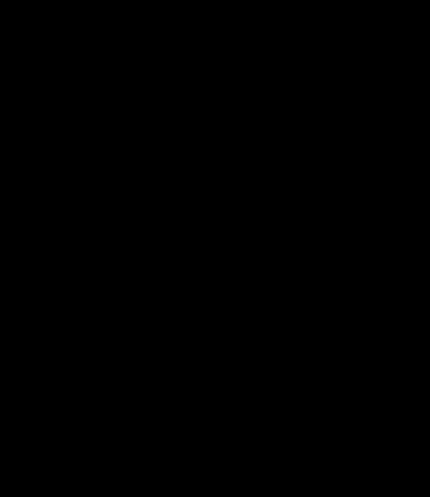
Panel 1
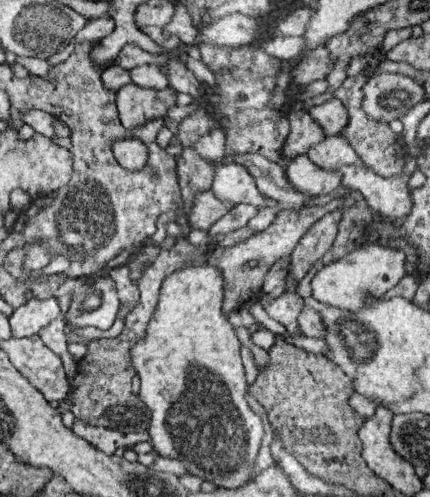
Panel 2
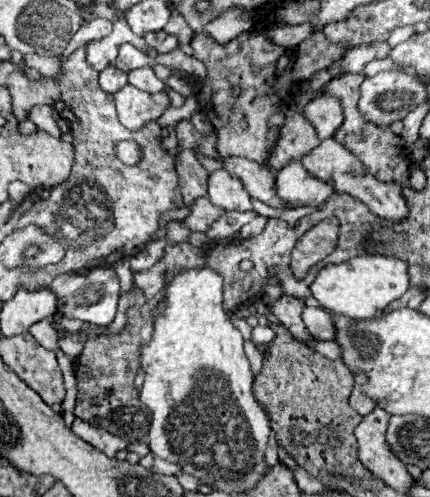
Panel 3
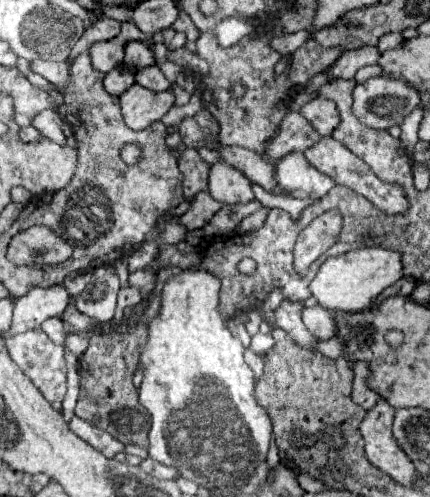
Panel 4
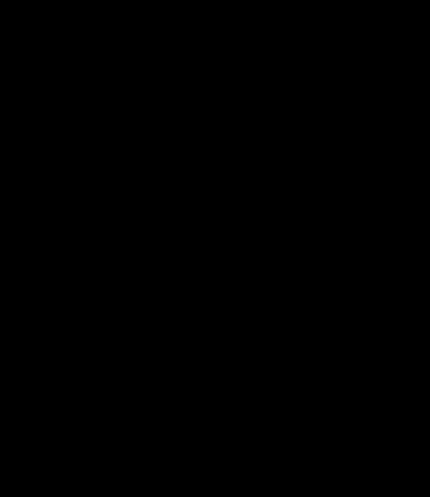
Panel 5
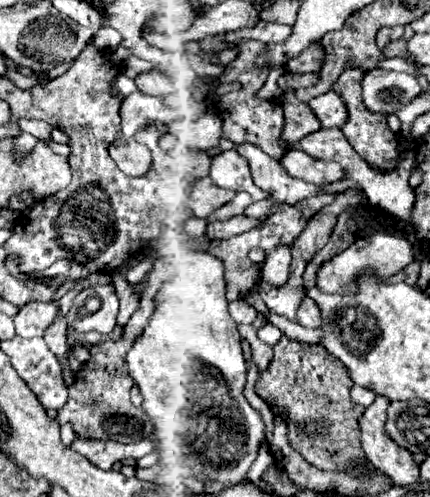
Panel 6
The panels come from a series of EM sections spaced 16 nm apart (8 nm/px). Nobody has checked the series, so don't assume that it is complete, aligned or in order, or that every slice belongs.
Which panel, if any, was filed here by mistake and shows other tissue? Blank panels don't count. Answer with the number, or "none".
none

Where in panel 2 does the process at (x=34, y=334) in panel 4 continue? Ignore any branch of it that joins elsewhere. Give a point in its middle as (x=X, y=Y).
(x=43, y=368)

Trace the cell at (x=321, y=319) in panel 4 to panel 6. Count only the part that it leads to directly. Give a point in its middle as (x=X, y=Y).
(x=309, y=316)

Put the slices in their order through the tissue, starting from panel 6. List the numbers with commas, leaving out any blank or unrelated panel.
6, 2, 3, 4

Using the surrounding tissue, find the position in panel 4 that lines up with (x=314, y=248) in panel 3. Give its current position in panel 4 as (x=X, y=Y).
(x=316, y=242)

